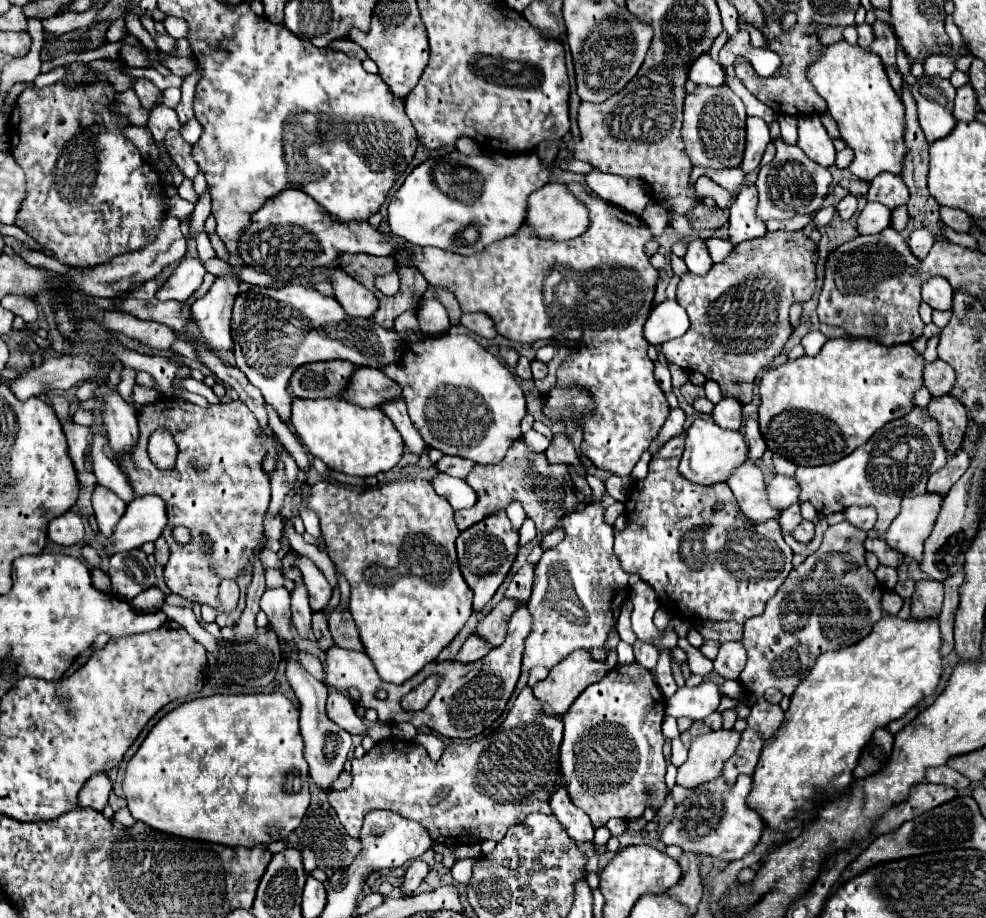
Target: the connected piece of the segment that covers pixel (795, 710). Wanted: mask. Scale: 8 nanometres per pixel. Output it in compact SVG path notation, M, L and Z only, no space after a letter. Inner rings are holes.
M884 616L858 644L836 652L824 652L816 660L810 674L796 688L778 734L762 748L756 772L752 776L754 786L748 796L748 806L760 812L760 818L766 822L766 826L776 832L790 832L808 824L820 806L816 792L844 792L854 782L852 768L858 764L858 754L872 738L872 732L888 726L892 720L902 718L920 700L932 696L940 676L942 658L938 620L902 620L898 616Z

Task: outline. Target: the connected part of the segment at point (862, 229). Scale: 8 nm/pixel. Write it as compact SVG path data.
M868 202L856 220L856 232L858 234L878 234L890 226L890 216L892 212L884 208L884 204Z

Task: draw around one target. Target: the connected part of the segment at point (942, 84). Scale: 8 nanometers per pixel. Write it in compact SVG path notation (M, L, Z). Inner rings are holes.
M920 76L914 80L912 96L916 100L918 122L928 142L936 142L952 132L956 120L952 116L956 88L946 78Z

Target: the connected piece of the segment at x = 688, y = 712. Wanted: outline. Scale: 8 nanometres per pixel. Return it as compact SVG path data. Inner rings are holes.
M704 680L694 688L682 686L676 690L672 698L668 698L666 714L674 718L688 716L694 720L704 720L718 708L720 698L720 688L712 680Z

